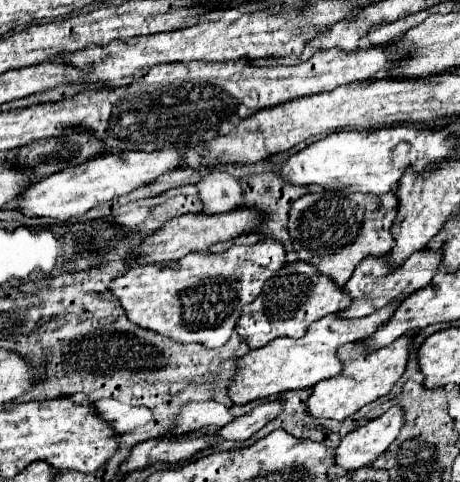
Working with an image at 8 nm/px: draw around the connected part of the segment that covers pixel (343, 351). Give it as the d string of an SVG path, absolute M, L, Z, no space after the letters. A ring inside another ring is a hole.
M405 335L397 341L393 341L387 347L381 347L373 353L367 353L361 345L343 345L337 351L337 357L341 357L341 363L345 363L343 373L339 373L337 377L319 381L307 403L305 403L305 411L311 417L323 417L323 419L337 419L337 421L345 421L349 415L353 415L355 411L359 411L363 405L387 395L393 385L397 383L397 379L403 375L405 365L407 365L407 357L409 357L409 341L411 337Z

